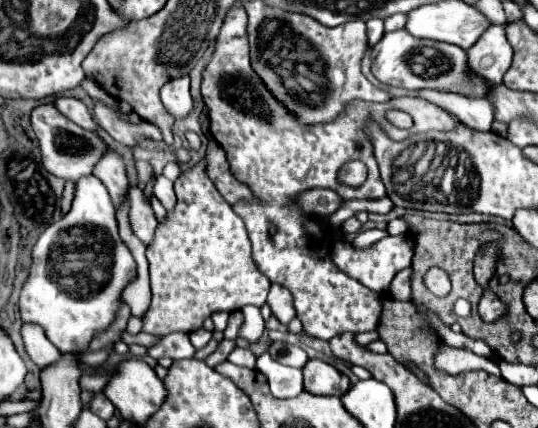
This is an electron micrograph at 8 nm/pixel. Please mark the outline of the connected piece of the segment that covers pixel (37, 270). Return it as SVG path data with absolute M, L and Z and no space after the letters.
M95 176L81 178L81 182L75 184L75 200L69 210L59 222L53 222L37 240L33 248L33 266L27 282L21 288L19 296L19 312L21 320L25 324L39 324L47 338L57 346L61 354L83 354L89 348L89 342L103 330L107 330L117 310L123 302L121 294L129 282L137 278L137 264L125 246L125 242L117 234L117 220L115 220L115 208L111 204L111 198L103 186L103 182Z

